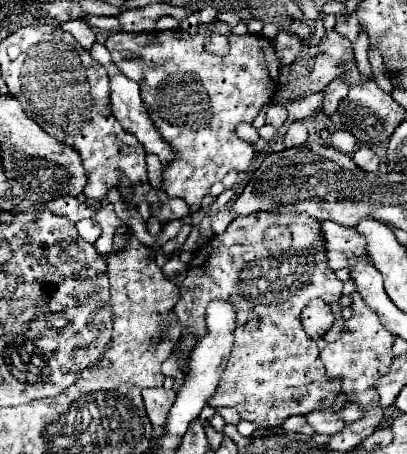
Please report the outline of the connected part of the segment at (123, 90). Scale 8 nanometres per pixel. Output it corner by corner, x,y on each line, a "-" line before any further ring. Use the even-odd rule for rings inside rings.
92,43
92,47
90,47
90,55
92,55
94,61
98,61
100,65
104,65
106,71
108,71
108,79
110,79
110,87
112,87
112,95
110,95
110,97
112,97
112,113
114,113
114,117
122,123
122,127
126,127
126,131
130,131
130,133
136,135
136,139
144,145
144,149
146,149
148,153
158,155
162,163
166,163
168,159
172,159
172,151
166,149
168,143
162,141
162,137
160,137
158,131
154,129
152,119
148,117
148,113
146,113
146,109
144,109
142,101
140,101
140,89
138,89
138,83
132,81
132,79
128,79
126,75
122,75
122,73
118,71
118,67
116,67
116,65
112,63
112,59
110,59
108,49
106,49
102,43

